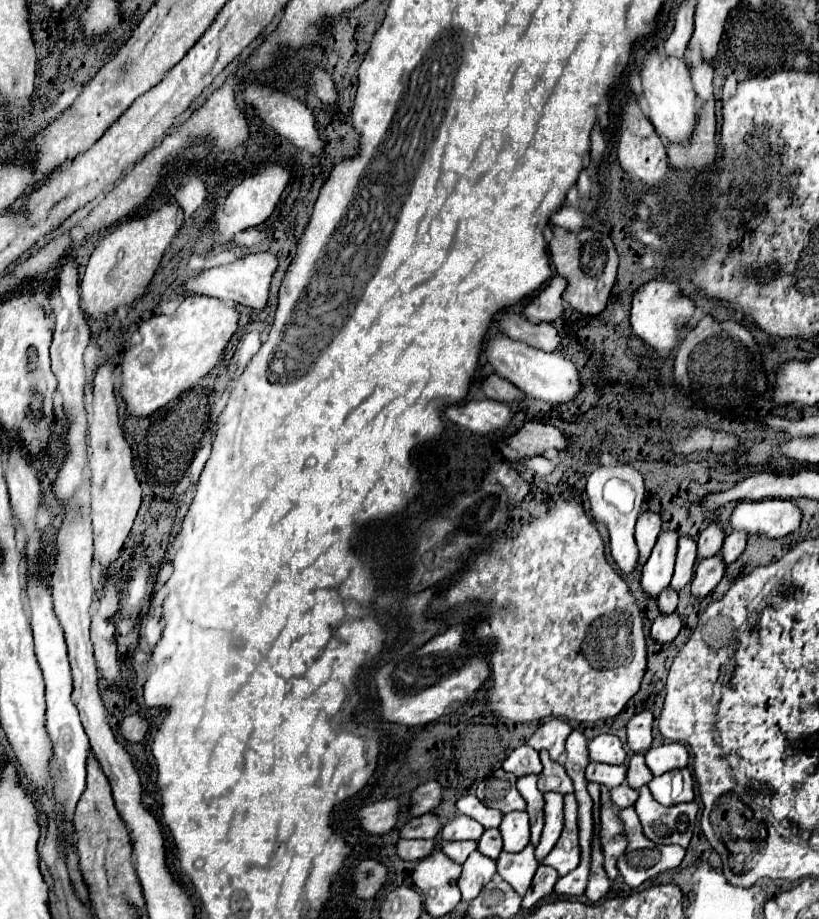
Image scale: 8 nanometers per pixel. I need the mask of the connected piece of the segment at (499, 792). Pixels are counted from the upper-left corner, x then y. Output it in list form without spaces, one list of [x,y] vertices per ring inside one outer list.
[[[497,769],[477,785],[477,797],[487,807],[499,809],[501,813],[523,811],[525,803],[515,787],[515,781],[517,781],[515,775],[503,771],[503,769]]]

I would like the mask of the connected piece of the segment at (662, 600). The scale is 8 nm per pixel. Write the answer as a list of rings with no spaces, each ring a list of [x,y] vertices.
[[[667,587],[667,589],[657,597],[657,605],[659,605],[659,611],[661,611],[663,615],[671,615],[671,613],[675,611],[675,607],[677,607],[677,593]]]

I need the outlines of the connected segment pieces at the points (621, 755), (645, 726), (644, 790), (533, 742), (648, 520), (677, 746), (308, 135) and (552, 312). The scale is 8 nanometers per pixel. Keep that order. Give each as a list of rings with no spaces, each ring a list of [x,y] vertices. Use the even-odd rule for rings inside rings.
[[[599,735],[589,743],[589,755],[591,761],[599,761],[599,763],[623,763],[627,753],[623,749],[623,743],[617,735]]]
[[[649,709],[631,717],[631,721],[627,723],[627,745],[631,747],[631,751],[645,753],[651,747],[653,741],[651,723],[653,723],[653,713]]]
[[[647,785],[639,789],[639,799],[635,803],[635,811],[643,825],[643,833],[653,843],[659,845],[677,843],[685,849],[693,837],[697,809],[699,807],[695,801],[663,807],[653,799]]]
[[[551,719],[539,725],[539,729],[533,733],[533,737],[527,741],[527,745],[535,747],[537,751],[547,749],[551,759],[557,761],[559,755],[565,751],[565,739],[571,733],[571,725],[563,719]]]
[[[641,513],[637,519],[637,527],[635,527],[635,539],[637,539],[637,547],[639,547],[639,563],[637,563],[637,573],[643,569],[643,563],[649,559],[655,541],[661,533],[661,517],[657,513]]]
[[[667,743],[649,749],[645,753],[645,763],[653,775],[663,775],[671,769],[685,769],[689,763],[689,753],[681,743]]]
[[[249,83],[245,85],[245,91],[243,91],[243,99],[245,103],[253,105],[257,109],[257,115],[271,127],[275,129],[281,137],[287,137],[295,147],[299,149],[305,149],[309,153],[315,153],[315,155],[321,155],[323,151],[323,141],[319,139],[319,133],[315,129],[315,117],[313,113],[307,109],[305,103],[285,95],[285,93],[279,93],[279,91],[273,91],[269,87],[263,87],[259,83]]]
[[[553,277],[541,293],[527,303],[525,315],[531,323],[555,323],[557,319],[563,317],[565,307],[563,307],[563,293],[567,289],[567,281],[563,277]]]

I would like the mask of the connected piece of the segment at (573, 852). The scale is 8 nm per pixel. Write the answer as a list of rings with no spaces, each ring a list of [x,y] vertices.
[[[565,795],[565,829],[561,833],[559,843],[541,863],[557,869],[561,877],[579,865],[579,825],[575,795]]]

